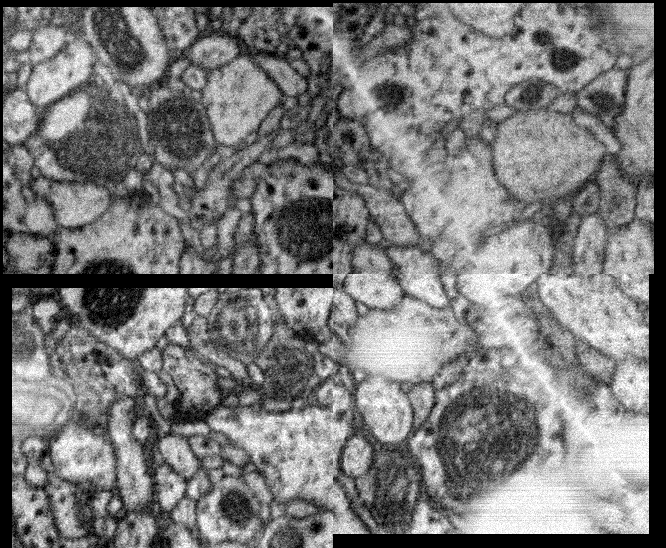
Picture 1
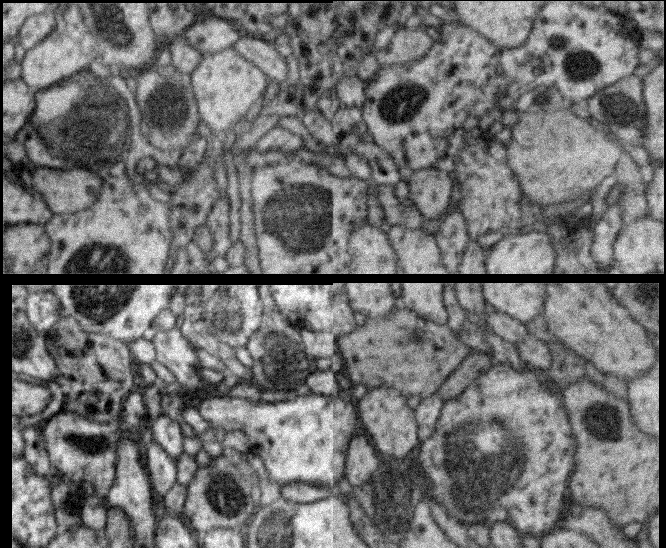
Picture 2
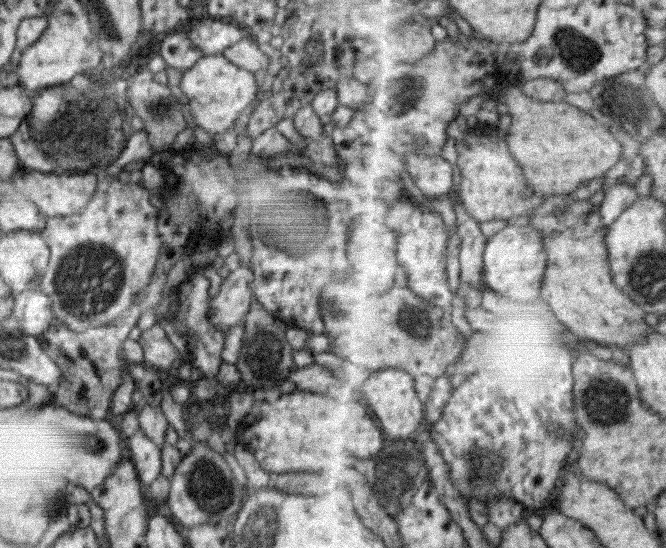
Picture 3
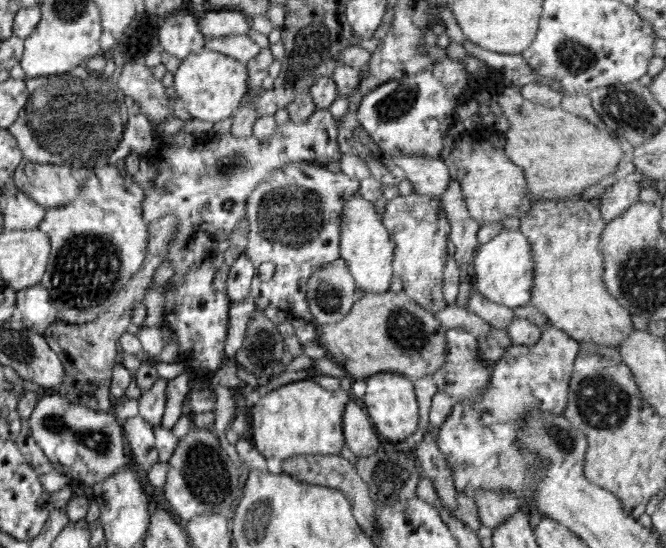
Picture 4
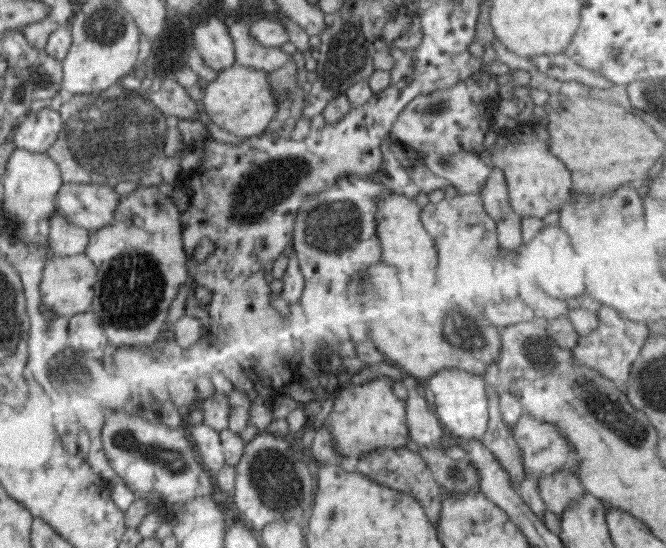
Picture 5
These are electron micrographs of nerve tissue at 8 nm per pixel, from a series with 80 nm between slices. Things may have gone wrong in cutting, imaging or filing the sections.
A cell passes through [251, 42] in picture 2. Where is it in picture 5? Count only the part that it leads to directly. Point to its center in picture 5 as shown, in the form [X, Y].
[249, 53]

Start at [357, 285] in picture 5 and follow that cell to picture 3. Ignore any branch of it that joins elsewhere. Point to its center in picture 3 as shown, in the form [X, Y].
[340, 309]

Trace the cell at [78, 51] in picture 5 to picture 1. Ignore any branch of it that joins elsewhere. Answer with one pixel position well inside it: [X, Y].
[57, 77]

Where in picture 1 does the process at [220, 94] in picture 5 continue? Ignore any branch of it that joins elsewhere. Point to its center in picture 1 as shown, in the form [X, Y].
[238, 97]

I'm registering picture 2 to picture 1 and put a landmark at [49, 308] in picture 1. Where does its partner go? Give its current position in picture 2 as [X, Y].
[42, 297]

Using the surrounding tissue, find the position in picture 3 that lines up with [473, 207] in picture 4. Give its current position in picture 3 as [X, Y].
[473, 200]

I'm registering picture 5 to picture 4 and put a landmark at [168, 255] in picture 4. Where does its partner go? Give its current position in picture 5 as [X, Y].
[216, 271]

